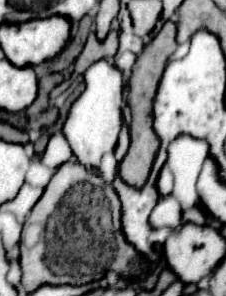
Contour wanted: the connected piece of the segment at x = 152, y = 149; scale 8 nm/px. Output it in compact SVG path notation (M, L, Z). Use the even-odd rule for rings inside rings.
M167 21L163 25L163 29L159 31L159 35L149 43L149 47L143 49L143 53L137 57L135 67L133 67L133 75L129 79L129 107L133 113L133 127L131 127L131 147L129 153L125 155L125 159L119 165L119 177L131 185L141 189L147 183L147 177L151 173L151 165L155 161L155 153L159 151L159 137L153 131L153 99L159 87L159 81L163 77L163 69L167 67L169 57L175 53L177 49L177 41L175 41L175 23Z

